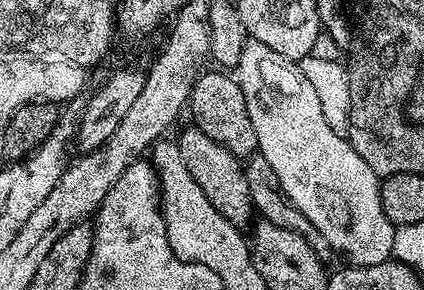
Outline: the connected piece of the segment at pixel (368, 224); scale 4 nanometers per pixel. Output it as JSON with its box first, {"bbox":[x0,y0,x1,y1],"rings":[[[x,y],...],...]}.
{"bbox":[236,39,395,268],"rings":[[[247,39],[244,50],[240,53],[240,62],[236,69],[236,79],[240,90],[244,90],[244,102],[248,106],[248,118],[252,118],[252,127],[256,130],[258,152],[266,159],[268,166],[278,179],[282,192],[294,205],[324,234],[331,253],[343,256],[347,265],[363,268],[376,266],[380,262],[391,259],[394,251],[395,225],[386,217],[382,209],[382,189],[380,177],[356,154],[346,136],[336,134],[324,118],[320,106],[319,95],[312,90],[312,82],[302,73],[295,61],[284,58],[284,54],[276,54],[276,50],[268,50],[264,42]]]}

